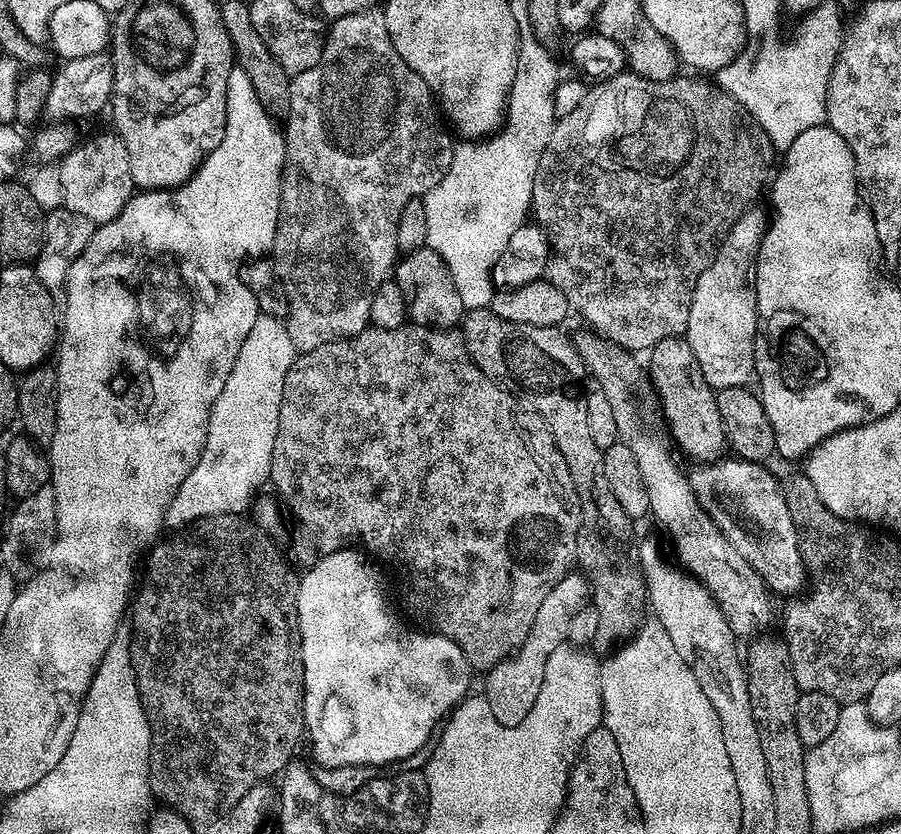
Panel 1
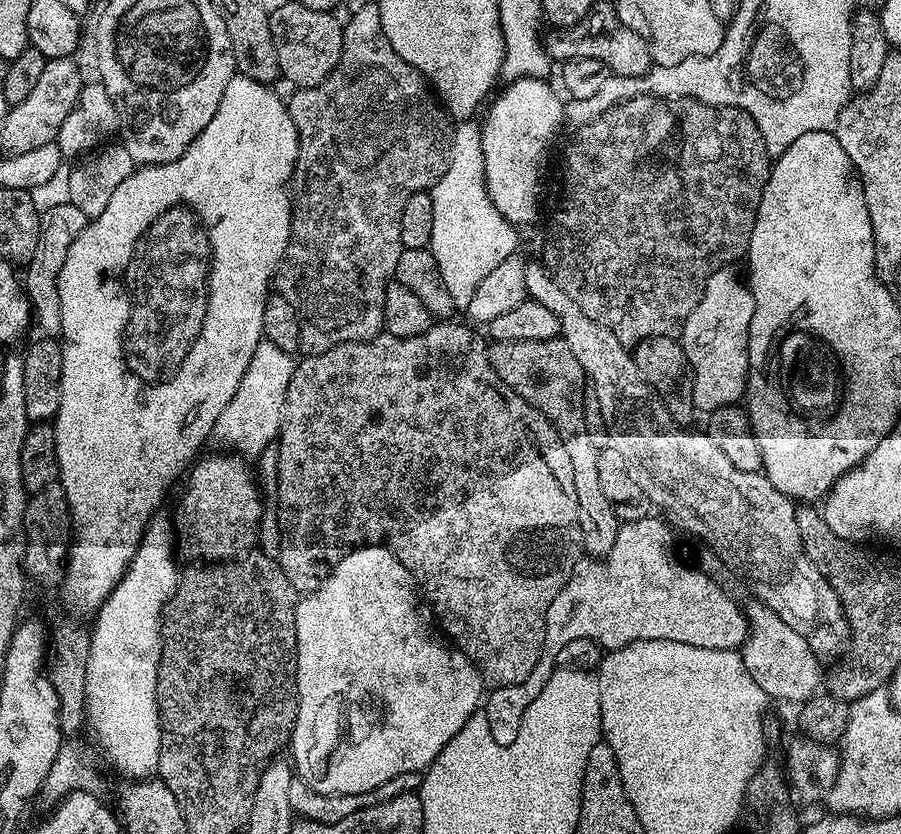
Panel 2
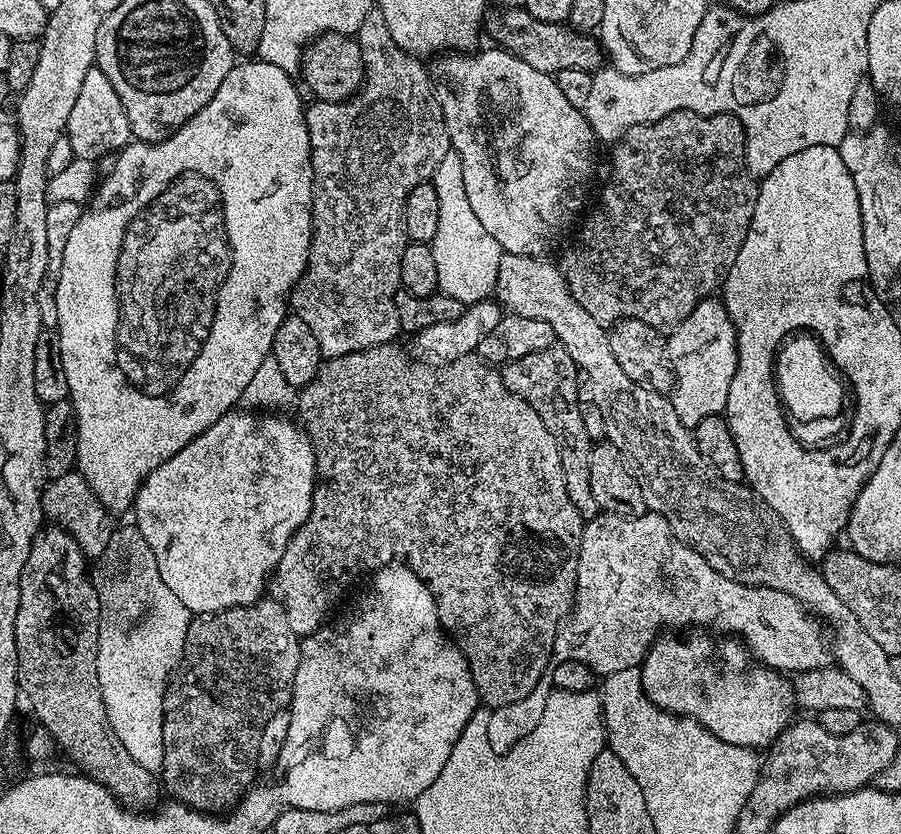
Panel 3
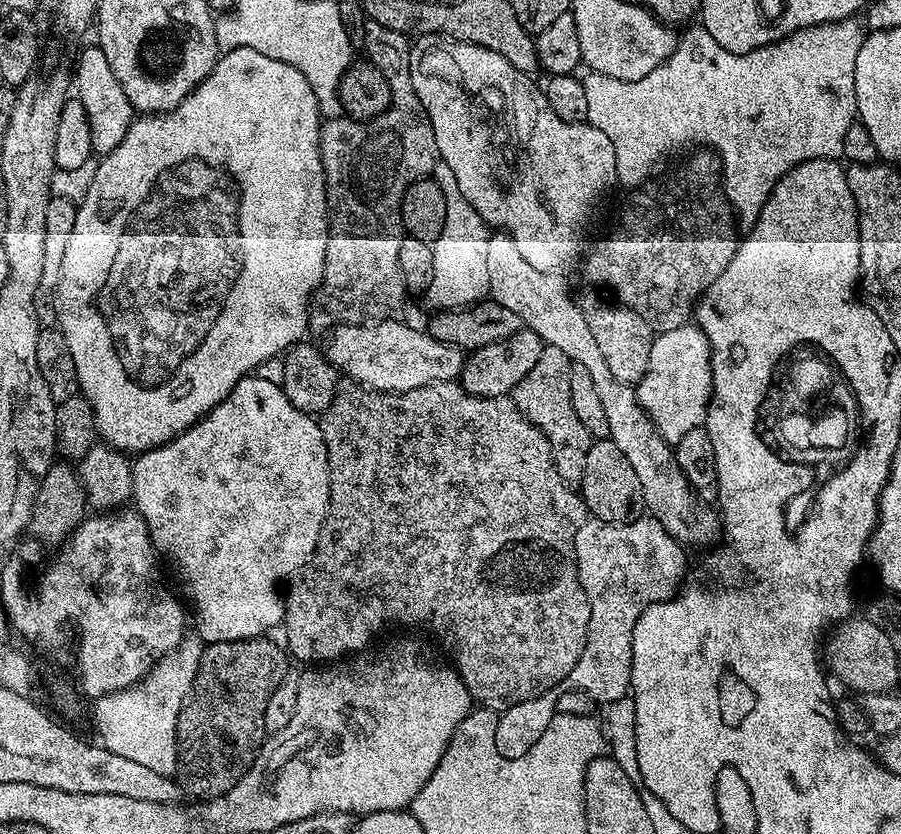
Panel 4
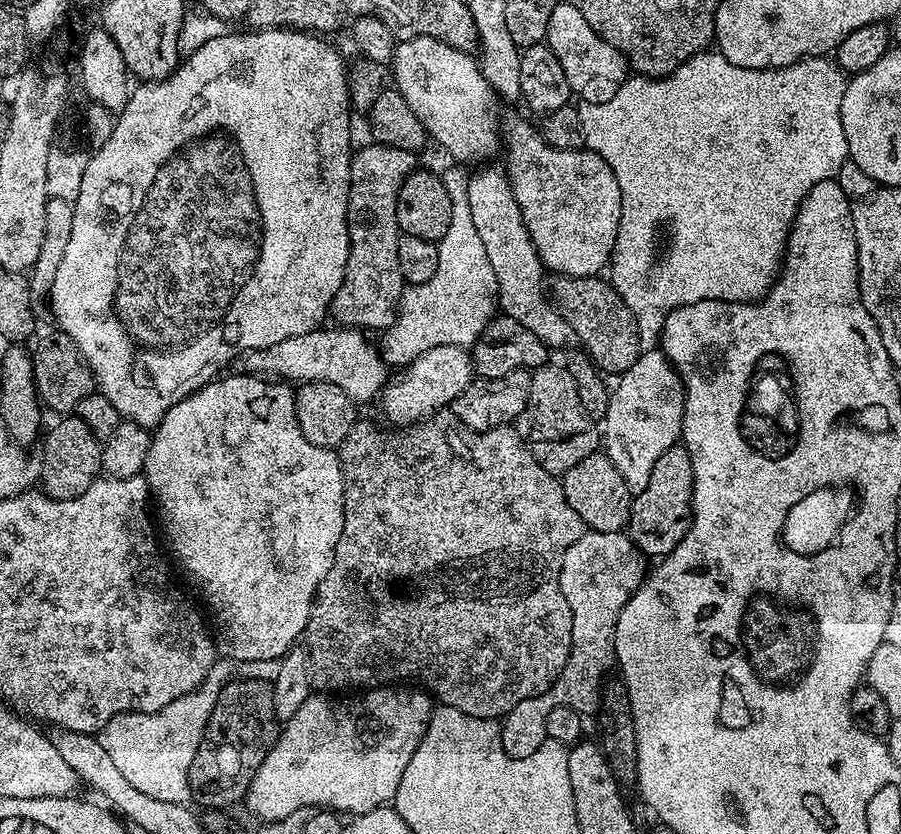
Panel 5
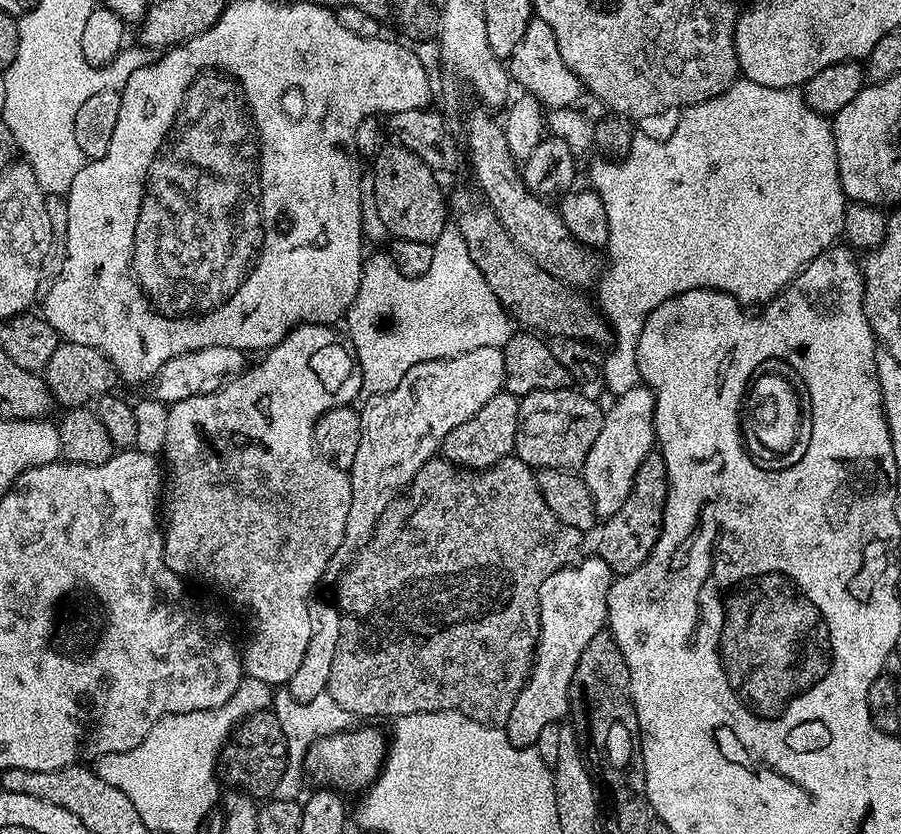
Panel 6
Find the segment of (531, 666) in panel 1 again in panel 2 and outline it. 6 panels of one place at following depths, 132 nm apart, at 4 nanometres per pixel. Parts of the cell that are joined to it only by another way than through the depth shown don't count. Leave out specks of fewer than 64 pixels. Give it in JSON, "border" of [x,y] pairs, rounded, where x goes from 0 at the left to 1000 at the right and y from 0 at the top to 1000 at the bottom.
{"border":[[[721,616],[711,624],[698,624],[689,627],[681,655],[669,669],[646,669],[642,673],[628,703],[619,707],[619,717],[610,722],[610,731],[606,736],[604,783],[593,799],[588,813],[570,823],[546,825],[541,831],[535,851],[544,866],[544,880],[548,890],[556,894],[570,890],[584,849],[590,847],[593,837],[602,832],[610,808],[619,800],[617,785],[634,766],[653,764],[670,779],[683,779],[703,772],[705,767],[761,770],[761,775],[779,775],[788,779],[825,778],[830,765],[830,741],[827,730],[820,729],[790,697],[791,692],[787,687],[776,680],[767,681],[755,673],[755,667],[750,663],[750,647],[746,644],[745,637],[747,638],[747,634],[728,616]]]}

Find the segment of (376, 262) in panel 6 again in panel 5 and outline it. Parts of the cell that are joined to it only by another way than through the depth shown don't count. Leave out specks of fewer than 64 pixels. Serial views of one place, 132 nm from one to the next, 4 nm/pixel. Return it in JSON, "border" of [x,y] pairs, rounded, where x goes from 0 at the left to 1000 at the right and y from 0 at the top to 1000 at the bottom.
{"border":[[[502,200],[506,201],[497,201],[491,206],[495,233],[499,233],[499,272],[485,291],[486,321],[477,338],[456,342],[444,359],[444,372],[440,376],[440,384],[425,399],[424,426],[432,438],[452,439],[473,420],[482,420],[482,415],[527,412],[553,369],[548,319],[544,319],[544,309],[539,309],[539,295],[535,295],[535,284],[526,271],[526,260],[522,258],[519,211],[511,203],[514,200]]]}

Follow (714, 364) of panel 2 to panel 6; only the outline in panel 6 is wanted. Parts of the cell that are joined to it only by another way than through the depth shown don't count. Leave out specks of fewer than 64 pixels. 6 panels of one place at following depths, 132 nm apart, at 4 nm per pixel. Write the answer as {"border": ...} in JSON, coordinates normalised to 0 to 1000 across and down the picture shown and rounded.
{"border":[[[707,463],[678,482],[680,484],[674,486],[670,495],[668,516],[646,558],[648,577],[666,621],[680,619],[690,612],[690,602],[695,602],[704,583],[704,568],[708,568],[708,559],[713,559],[713,549],[717,549],[728,532],[728,471],[723,465]]]}

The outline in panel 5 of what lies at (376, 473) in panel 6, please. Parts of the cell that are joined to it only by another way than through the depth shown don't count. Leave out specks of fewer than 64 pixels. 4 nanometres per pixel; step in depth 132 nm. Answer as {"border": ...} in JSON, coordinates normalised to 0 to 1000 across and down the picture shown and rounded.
{"border":[[[509,412],[482,415],[482,420],[473,420],[459,429],[445,446],[448,447],[440,457],[436,454],[427,459],[426,469],[420,476],[420,486],[426,493],[427,501],[436,504],[440,511],[464,508],[496,490],[526,454],[524,428]]]}

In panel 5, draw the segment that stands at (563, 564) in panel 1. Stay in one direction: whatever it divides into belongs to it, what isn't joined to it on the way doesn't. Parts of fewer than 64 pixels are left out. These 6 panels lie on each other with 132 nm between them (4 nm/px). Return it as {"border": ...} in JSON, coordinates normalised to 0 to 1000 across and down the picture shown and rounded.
{"border":[[[489,492],[484,498],[475,500],[474,504],[467,504],[464,508],[450,512],[447,516],[435,517],[440,518],[421,518],[413,508],[396,506],[388,516],[388,520],[384,520],[384,525],[377,531],[375,546],[377,548],[377,562],[382,570],[382,629],[380,631],[380,645],[373,656],[371,674],[366,679],[362,693],[357,693],[357,698],[351,709],[351,717],[346,722],[346,740],[342,746],[342,751],[357,751],[360,753],[360,758],[357,758],[360,765],[362,765],[362,751],[368,753],[368,760],[364,758],[364,765],[386,765],[386,760],[415,760],[417,765],[422,763],[426,767],[426,775],[431,775],[433,782],[442,782],[442,775],[475,775],[474,829],[492,848],[513,851],[513,856],[522,856],[526,861],[554,865],[563,859],[566,851],[570,851],[570,847],[575,847],[575,842],[579,842],[584,837],[600,835],[603,830],[612,825],[614,818],[624,808],[624,803],[633,789],[635,783],[635,733],[622,706],[622,680],[624,679],[626,661],[633,655],[637,655],[637,650],[642,650],[642,645],[646,645],[646,640],[650,635],[648,627],[646,621],[642,621],[642,616],[637,616],[637,607],[633,607],[633,602],[628,602],[628,592],[626,591],[623,572],[616,566],[608,566],[595,553],[593,544],[588,544],[588,540],[582,534],[582,524],[575,522],[572,512],[560,511],[558,513],[545,513],[538,518],[527,518],[517,512],[501,492]]]}

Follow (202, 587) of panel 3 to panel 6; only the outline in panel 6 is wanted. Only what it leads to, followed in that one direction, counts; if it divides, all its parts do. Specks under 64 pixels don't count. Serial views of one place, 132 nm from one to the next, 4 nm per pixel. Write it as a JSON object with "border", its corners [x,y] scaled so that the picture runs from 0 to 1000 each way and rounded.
{"border":[[[331,388],[317,400],[317,405],[313,405],[313,410],[309,410],[303,417],[296,418],[292,423],[293,427],[289,432],[289,436],[281,435],[269,450],[254,454],[253,459],[242,470],[234,470],[233,472],[224,472],[215,477],[206,477],[202,482],[190,486],[186,492],[186,500],[189,506],[184,510],[184,530],[182,531],[182,540],[180,543],[181,550],[184,553],[184,584],[180,590],[180,624],[181,624],[181,640],[182,640],[182,673],[184,679],[189,679],[189,683],[196,686],[202,693],[210,693],[209,691],[219,691],[222,695],[228,695],[231,700],[245,700],[249,704],[251,713],[257,718],[257,724],[264,733],[271,737],[271,743],[275,747],[275,769],[269,772],[269,795],[274,811],[277,813],[286,813],[286,818],[295,818],[303,823],[319,821],[322,813],[326,813],[327,805],[331,803],[332,795],[335,794],[336,785],[340,784],[340,775],[344,770],[344,755],[346,754],[347,735],[342,734],[342,713],[351,705],[351,699],[356,694],[361,694],[364,685],[364,675],[366,669],[375,659],[375,655],[382,644],[384,635],[384,621],[388,616],[388,597],[391,596],[391,572],[381,561],[370,559],[365,553],[361,552],[355,546],[351,536],[351,502],[357,496],[362,496],[367,489],[380,489],[392,483],[391,478],[395,474],[401,474],[404,459],[402,458],[402,448],[396,444],[397,438],[393,430],[393,423],[385,411],[373,399],[372,392],[363,388]]]}

